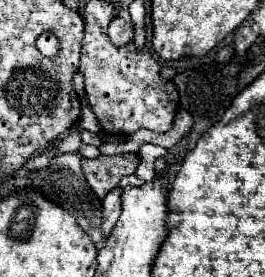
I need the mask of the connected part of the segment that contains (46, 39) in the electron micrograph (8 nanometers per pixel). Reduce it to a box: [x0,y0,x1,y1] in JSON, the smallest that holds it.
[37,32,59,58]

